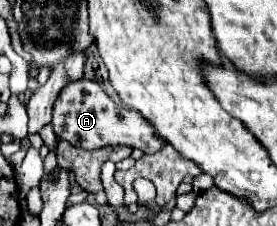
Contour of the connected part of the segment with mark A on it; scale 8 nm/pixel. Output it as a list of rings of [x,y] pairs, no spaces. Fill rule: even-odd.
[[[87,79],[73,81],[65,85],[65,89],[61,89],[57,101],[53,103],[51,127],[59,139],[65,139],[73,147],[89,151],[107,145],[129,145],[145,153],[155,153],[163,147],[163,141],[155,137],[153,125],[149,125],[149,121],[145,121],[141,113],[125,107],[123,103],[115,103],[97,83]]]

